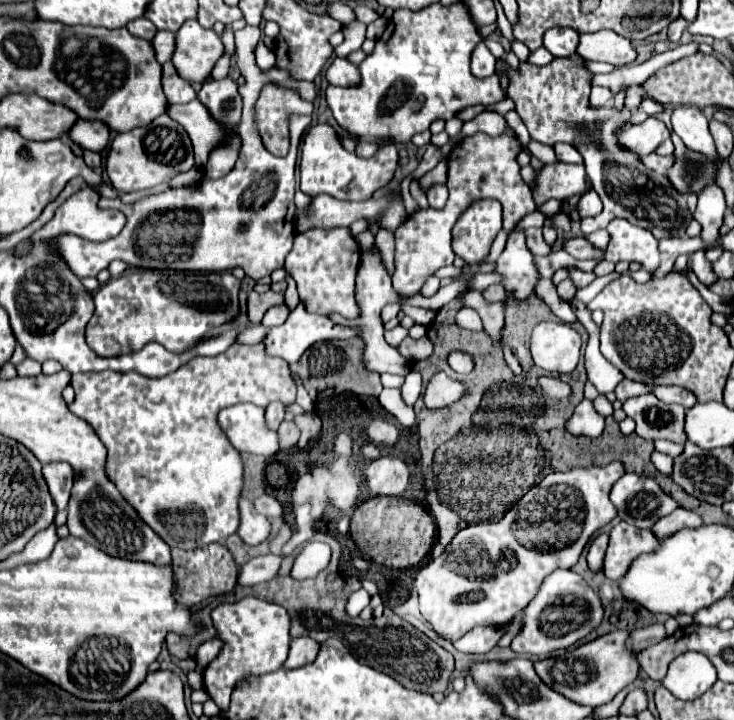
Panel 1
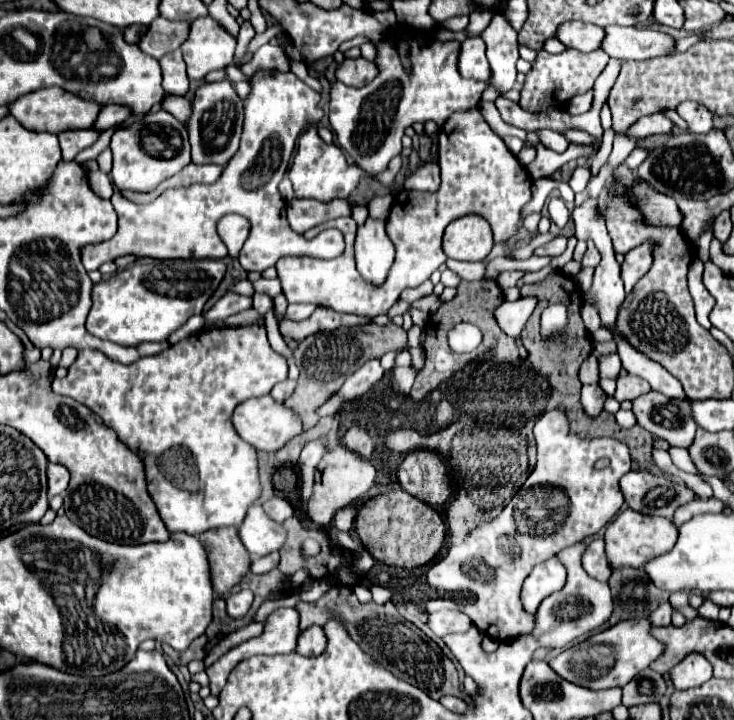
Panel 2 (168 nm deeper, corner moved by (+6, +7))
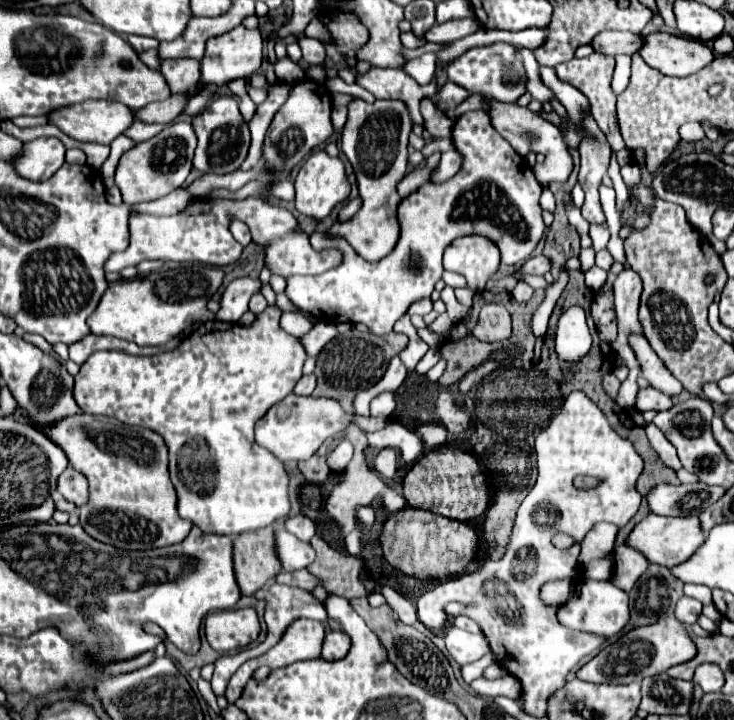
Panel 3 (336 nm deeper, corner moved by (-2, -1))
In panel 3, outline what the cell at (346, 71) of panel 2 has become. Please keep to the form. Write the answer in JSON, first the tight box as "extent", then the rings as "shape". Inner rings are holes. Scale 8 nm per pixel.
{"extent":[356,67,436,123],"shape":[[[372,67],[368,73],[358,75],[356,83],[368,89],[376,99],[400,99],[414,123],[422,123],[420,101],[424,97],[432,97],[436,93],[436,74],[430,85],[418,85],[406,71],[402,69],[376,69]]]}

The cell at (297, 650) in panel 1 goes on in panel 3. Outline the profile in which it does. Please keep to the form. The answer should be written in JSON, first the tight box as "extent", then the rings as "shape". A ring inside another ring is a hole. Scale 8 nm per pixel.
{"extent":[322,631,350,659],"shape":[[[328,631],[322,647],[322,657],[324,659],[342,659],[350,651],[350,637],[344,631]]]}

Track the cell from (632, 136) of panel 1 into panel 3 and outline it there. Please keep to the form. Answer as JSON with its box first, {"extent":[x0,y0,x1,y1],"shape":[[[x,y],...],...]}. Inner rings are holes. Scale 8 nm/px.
{"extent":[680,123,706,143],"shape":[[[686,123],[686,125],[682,125],[680,127],[680,135],[688,143],[696,143],[696,141],[702,141],[706,137],[700,123]]]}

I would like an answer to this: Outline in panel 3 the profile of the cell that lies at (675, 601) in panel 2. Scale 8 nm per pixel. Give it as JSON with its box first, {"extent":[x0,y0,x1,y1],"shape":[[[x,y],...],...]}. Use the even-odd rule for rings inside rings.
{"extent":[684,583,712,605],"shape":[[[686,583],[686,585],[684,585],[684,595],[698,599],[702,605],[708,605],[708,603],[712,603],[710,589],[708,589],[706,585],[694,585],[694,583]]]}

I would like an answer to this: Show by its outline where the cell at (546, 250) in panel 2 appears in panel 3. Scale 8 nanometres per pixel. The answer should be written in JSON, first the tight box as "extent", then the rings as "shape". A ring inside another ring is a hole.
{"extent":[518,255,550,275],"shape":[[[534,255],[518,267],[518,275],[544,275],[548,269],[550,269],[550,261],[544,255]]]}

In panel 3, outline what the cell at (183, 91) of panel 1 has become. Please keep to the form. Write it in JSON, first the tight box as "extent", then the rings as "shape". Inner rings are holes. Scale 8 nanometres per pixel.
{"extent":[160,57,200,93],"shape":[[[190,57],[162,59],[160,71],[166,77],[172,93],[186,93],[200,81],[200,61]]]}

